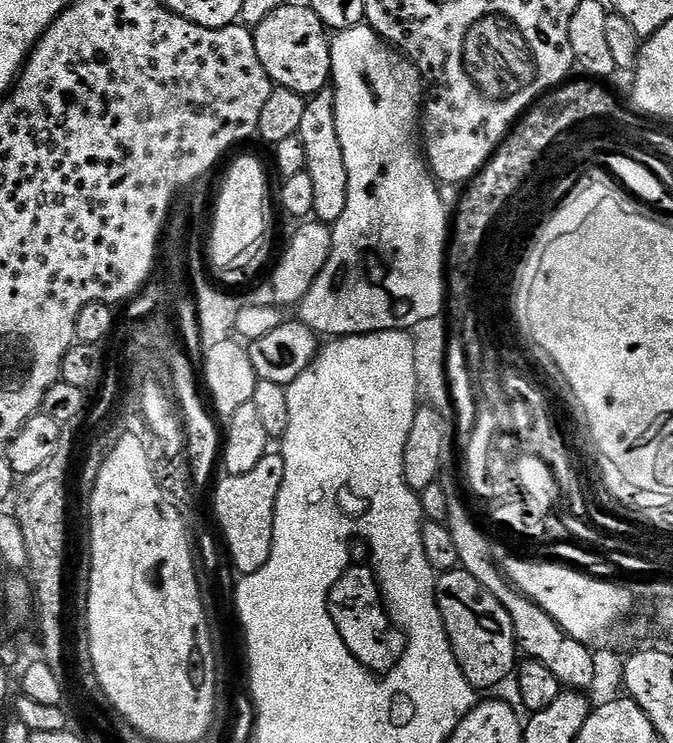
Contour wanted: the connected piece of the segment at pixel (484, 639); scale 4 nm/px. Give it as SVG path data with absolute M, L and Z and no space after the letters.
M461 567L439 573L436 601L450 646L458 658L458 666L462 666L462 674L466 674L472 688L496 688L508 675L509 679L517 671L518 645L510 614L506 614L502 602L498 602L498 598L494 598L478 578L474 578L474 574Z

